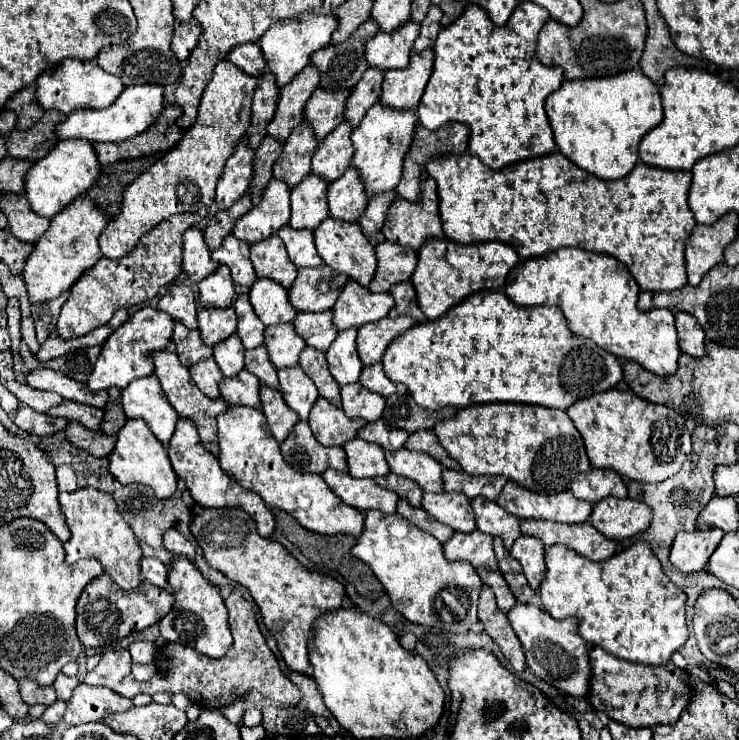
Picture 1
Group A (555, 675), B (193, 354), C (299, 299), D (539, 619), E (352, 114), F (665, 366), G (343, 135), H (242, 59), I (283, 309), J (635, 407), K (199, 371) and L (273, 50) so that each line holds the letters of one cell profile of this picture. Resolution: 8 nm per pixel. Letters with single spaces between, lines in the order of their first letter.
A D
B
C
E
F
G
H
I
J
K
L

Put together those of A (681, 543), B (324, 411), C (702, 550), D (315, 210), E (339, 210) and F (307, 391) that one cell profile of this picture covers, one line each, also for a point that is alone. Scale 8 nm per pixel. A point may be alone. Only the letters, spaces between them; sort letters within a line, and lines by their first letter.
A C
B
D
E
F

